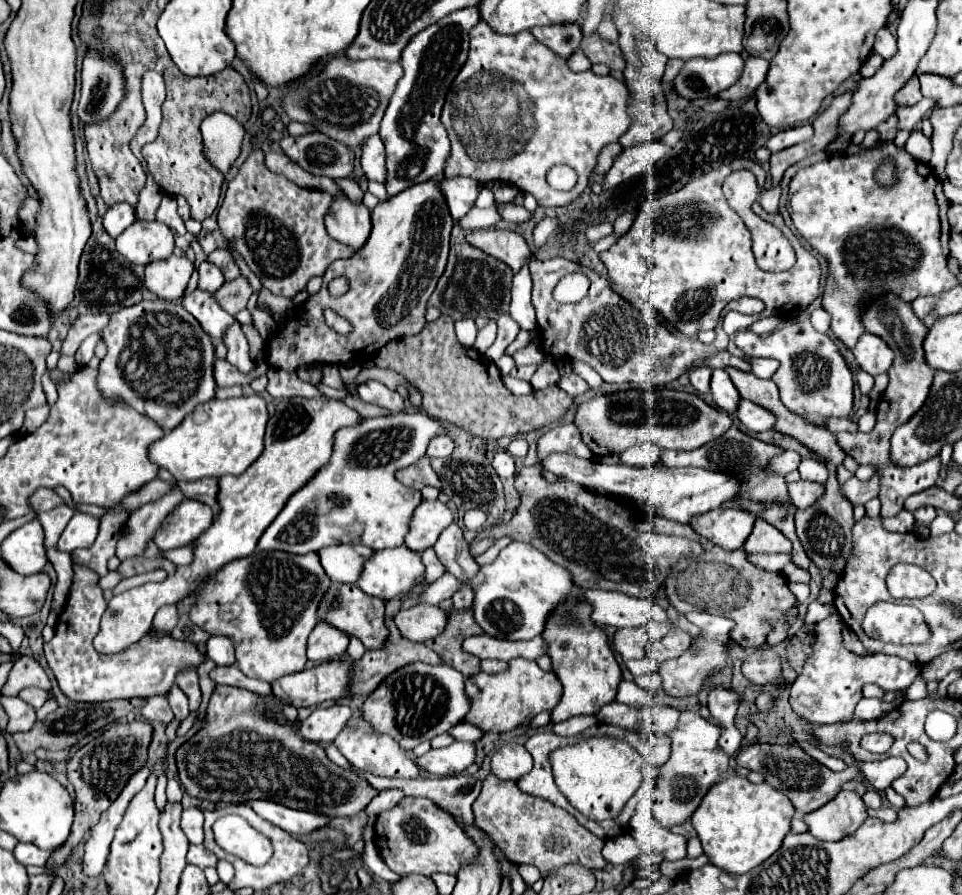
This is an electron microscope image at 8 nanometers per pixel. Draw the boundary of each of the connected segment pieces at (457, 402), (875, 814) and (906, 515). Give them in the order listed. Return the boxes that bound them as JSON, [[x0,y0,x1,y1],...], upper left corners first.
[[375,314,573,440],[869,808,897,822],[883,509,914,532]]

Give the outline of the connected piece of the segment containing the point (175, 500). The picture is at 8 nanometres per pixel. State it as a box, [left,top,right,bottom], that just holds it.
[117,488,183,560]

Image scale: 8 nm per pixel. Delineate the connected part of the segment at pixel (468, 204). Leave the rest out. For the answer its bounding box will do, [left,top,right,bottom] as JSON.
[439,176,481,220]

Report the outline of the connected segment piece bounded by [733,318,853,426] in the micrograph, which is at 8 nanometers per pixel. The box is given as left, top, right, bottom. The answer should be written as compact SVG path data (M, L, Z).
M807 318L787 322L769 336L757 336L749 328L741 328L733 340L749 358L775 358L781 362L773 382L779 388L781 402L795 414L805 416L817 426L823 426L823 420L829 416L849 416L853 408L853 374L837 352L835 342L827 334L817 332Z

